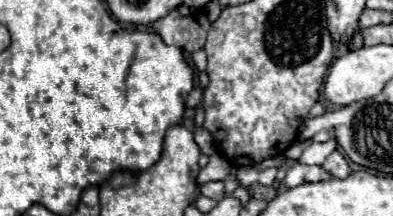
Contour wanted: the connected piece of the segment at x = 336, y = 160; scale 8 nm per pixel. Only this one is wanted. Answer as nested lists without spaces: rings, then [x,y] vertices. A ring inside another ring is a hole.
[[[334,151],[326,157],[326,161],[322,163],[322,167],[334,177],[334,179],[346,179],[352,171],[348,167],[348,161],[344,159],[344,155],[340,151]]]

